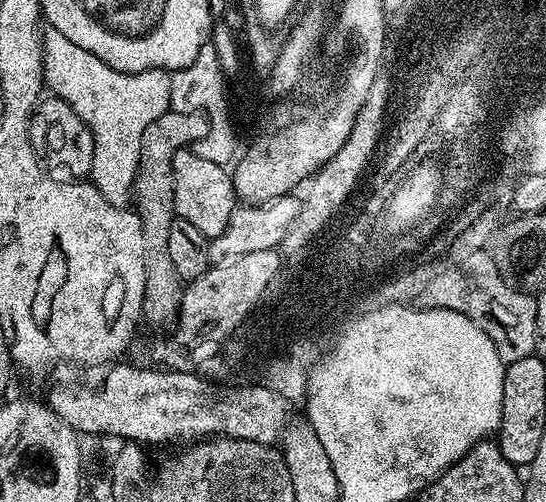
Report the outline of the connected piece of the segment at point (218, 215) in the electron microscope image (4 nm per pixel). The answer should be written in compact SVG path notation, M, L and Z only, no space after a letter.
M189 149L178 151L173 157L173 205L178 218L191 222L208 241L216 239L225 233L237 206L232 172Z

